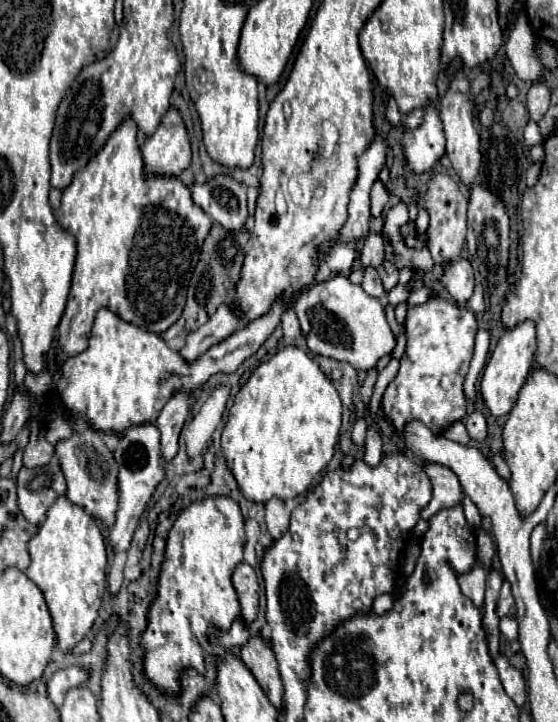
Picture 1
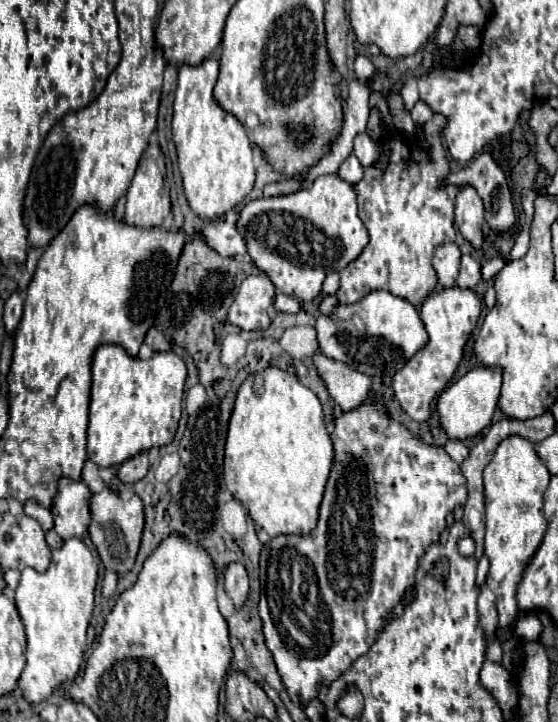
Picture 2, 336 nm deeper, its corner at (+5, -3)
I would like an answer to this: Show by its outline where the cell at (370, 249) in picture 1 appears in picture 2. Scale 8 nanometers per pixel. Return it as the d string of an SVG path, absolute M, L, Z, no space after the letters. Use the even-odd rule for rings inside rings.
M338 174L316 178L310 190L244 204L238 210L236 228L244 236L248 254L258 270L268 274L280 292L294 294L300 302L318 296L326 274L342 270L368 244L368 232L358 218L356 190Z

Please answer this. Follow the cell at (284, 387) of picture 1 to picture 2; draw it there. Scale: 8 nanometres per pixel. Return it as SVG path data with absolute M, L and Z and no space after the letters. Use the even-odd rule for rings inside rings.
M268 366L262 372L264 394L254 396L250 374L238 388L234 410L228 424L226 452L224 452L224 480L232 496L236 496L246 508L250 518L266 530L270 536L298 534L306 536L312 532L318 520L318 506L332 470L334 450L330 436L324 426L324 410L318 396L300 384L300 380L276 366Z

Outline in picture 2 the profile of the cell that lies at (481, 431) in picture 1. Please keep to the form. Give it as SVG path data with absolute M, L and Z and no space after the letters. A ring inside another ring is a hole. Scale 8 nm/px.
M448 440L446 444L444 444L444 450L450 454L450 458L454 460L454 462L462 462L466 456L468 456L468 448L466 448L466 444L462 442L462 440Z

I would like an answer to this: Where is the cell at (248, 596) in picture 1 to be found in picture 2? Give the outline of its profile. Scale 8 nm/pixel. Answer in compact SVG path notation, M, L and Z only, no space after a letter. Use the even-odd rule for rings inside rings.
M230 564L226 568L224 590L232 598L234 608L242 608L244 600L248 598L248 574L242 564Z

